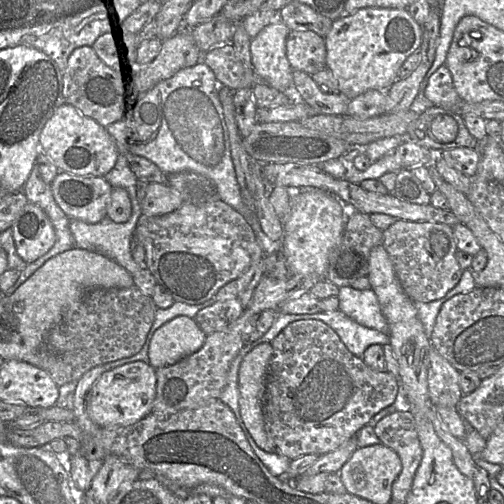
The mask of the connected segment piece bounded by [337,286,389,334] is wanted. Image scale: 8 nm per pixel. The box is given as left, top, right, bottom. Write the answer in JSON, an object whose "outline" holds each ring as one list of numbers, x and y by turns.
{"outline":[[352,286,340,287,337,295,339,310,357,323,389,334,389,325,378,298,372,289,357,290]]}

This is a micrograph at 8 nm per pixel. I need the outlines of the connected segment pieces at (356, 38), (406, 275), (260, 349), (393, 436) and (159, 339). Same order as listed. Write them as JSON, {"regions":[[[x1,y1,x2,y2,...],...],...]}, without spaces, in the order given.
{"regions":[[[369,7,335,20,324,39,327,68,336,78,339,92,352,100,368,90,385,91,396,82,404,61,419,50,422,27,407,9]],[[397,219,383,232,383,246,404,292,414,302,443,298,461,280,463,270,457,261,453,227,443,223,412,222]],[[262,343,248,352,239,367,239,410,246,429,256,444,268,453,277,453,264,428,263,402,272,345]],[[409,410,394,411,378,421,374,430,381,443,393,449,401,460,401,472,392,484,391,497,405,502,423,456,415,418]],[[175,317,154,332,148,347,148,363,154,369,173,365,198,351,206,337,193,318]]]}

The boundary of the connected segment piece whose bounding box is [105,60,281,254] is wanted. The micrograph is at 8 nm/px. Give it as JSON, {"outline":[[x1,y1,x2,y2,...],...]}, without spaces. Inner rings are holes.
{"outline":[[201,60,196,65,181,69,171,78,159,82,151,90,144,91,136,102,127,106,105,129,119,149,147,158,165,174,192,171,211,180,216,187,219,199,245,217,265,254,272,254,281,249,281,244,279,241,271,240,263,232,256,213,250,211,243,202,231,157,229,134,218,97,218,88,214,72]]}

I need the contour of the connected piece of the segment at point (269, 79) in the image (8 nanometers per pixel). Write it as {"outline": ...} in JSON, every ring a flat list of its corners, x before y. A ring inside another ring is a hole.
{"outline":[[283,22,271,23,251,39,252,65,260,80,284,93,291,101,301,102,286,50,290,29]]}

